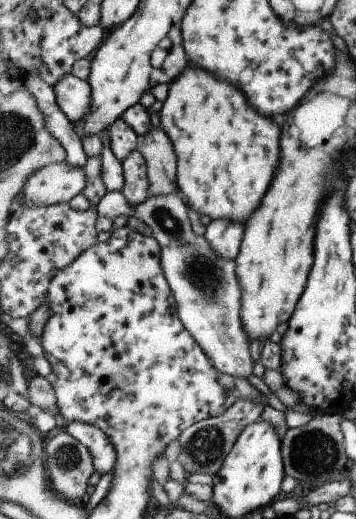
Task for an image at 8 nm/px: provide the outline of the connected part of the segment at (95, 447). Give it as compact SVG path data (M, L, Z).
M77 421L65 426L64 431L85 444L87 450L90 450L91 458L95 463L95 472L101 477L111 474L117 464L117 450L103 430Z

